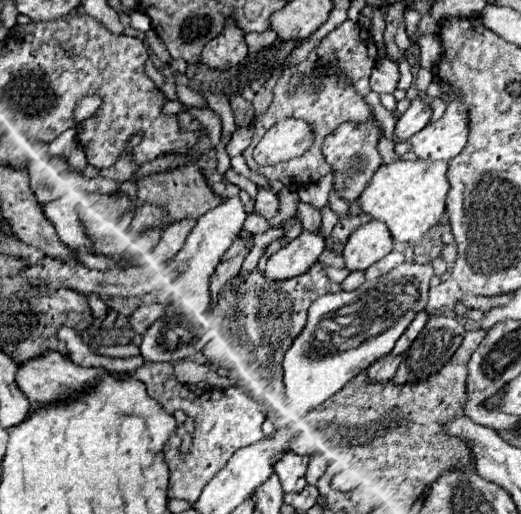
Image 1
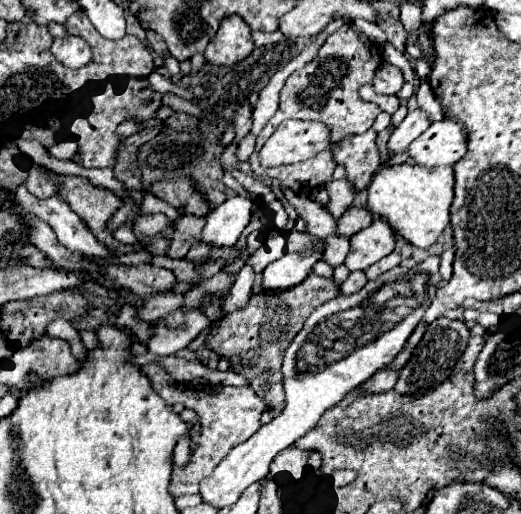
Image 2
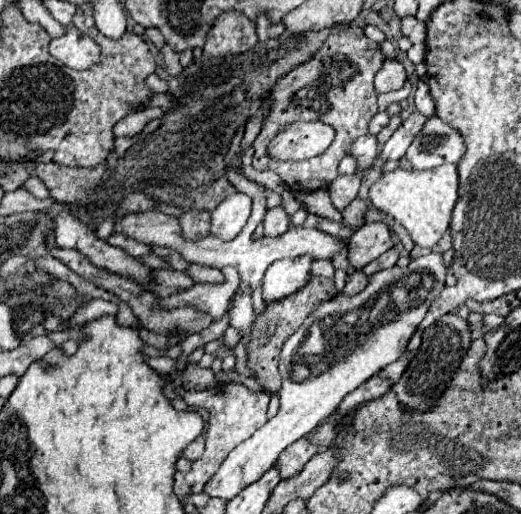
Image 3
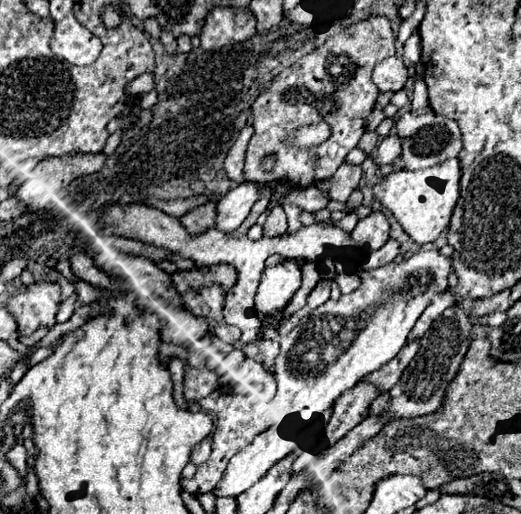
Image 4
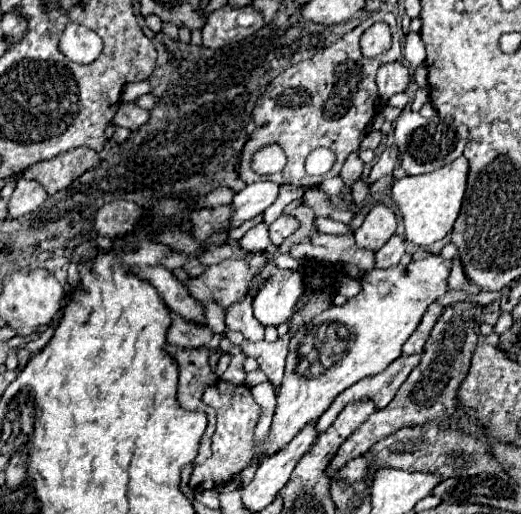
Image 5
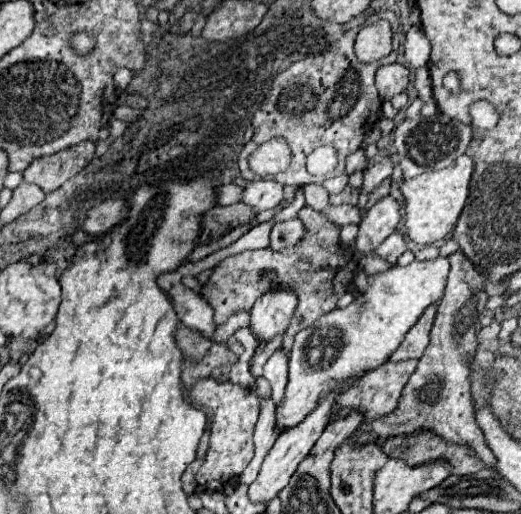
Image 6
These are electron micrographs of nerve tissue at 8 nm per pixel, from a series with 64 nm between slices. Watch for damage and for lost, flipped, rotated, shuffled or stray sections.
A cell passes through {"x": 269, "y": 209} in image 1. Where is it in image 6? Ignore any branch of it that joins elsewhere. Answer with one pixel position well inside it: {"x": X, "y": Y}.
{"x": 289, "y": 234}

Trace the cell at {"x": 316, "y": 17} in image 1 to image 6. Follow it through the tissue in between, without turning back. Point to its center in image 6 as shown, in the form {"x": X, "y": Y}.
{"x": 342, "y": 0}

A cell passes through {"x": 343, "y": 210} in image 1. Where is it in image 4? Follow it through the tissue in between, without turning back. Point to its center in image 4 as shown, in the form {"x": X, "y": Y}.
{"x": 344, "y": 183}

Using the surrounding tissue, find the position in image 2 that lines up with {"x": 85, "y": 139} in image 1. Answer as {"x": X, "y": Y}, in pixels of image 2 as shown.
{"x": 88, "y": 142}

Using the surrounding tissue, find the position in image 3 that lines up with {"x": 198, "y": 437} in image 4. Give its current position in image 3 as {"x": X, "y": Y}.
{"x": 196, "y": 434}

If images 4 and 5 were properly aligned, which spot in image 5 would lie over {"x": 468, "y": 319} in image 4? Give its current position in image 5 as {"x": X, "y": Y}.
{"x": 470, "y": 322}

